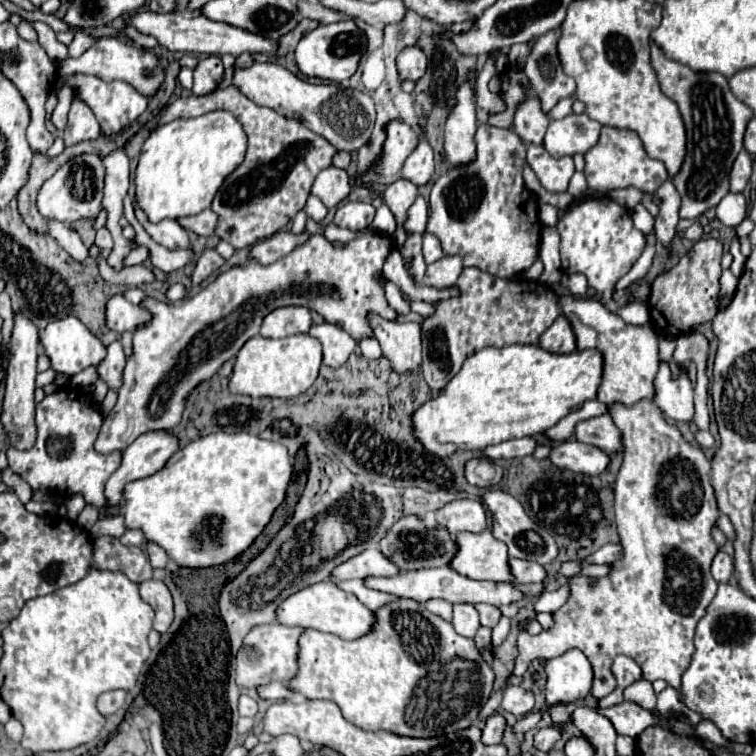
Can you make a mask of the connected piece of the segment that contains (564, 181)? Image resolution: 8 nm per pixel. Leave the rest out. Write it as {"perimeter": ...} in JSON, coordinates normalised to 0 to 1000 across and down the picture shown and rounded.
{"perimeter":[[[700,192],[697,197],[697,216],[708,226],[713,242],[729,255],[745,255],[753,247],[753,239],[761,229],[758,208],[729,208],[721,194]]]}

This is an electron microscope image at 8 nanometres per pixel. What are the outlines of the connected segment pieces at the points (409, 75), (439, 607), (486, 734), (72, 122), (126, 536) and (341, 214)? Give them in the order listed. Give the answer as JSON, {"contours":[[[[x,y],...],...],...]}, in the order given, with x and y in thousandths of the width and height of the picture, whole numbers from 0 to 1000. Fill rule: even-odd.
{"contours":[[[[552,60],[541,62],[541,65],[533,65],[525,75],[525,91],[528,91],[528,102],[533,107],[536,104],[554,107],[565,94],[565,75]]],[[[565,795],[562,806],[570,808],[570,811],[575,811],[575,813],[581,813],[581,816],[586,816],[589,821],[597,821],[599,803],[591,795]]],[[[649,946],[642,956],[644,959],[639,964],[636,983],[639,985],[660,985],[663,983],[663,972],[668,967],[668,951],[663,946]]],[[[97,131],[94,147],[91,147],[91,163],[83,173],[86,194],[102,192],[107,187],[126,187],[131,181],[134,181],[134,171],[123,147],[110,134]]],[[[168,700],[168,702],[163,705],[163,710],[160,710],[160,718],[165,718],[165,721],[187,721],[189,716],[192,716],[192,710],[189,710],[189,705],[181,702],[181,700]]],[[[459,266],[451,274],[446,274],[443,298],[459,300],[459,303],[483,303],[491,295],[493,282],[496,282],[496,274],[491,269]]]]}

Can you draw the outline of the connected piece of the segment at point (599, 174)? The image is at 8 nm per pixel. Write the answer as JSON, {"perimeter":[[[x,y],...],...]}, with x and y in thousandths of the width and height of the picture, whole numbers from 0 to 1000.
{"perimeter":[[[798,168],[792,189],[774,202],[774,234],[779,250],[792,258],[806,258],[808,253],[829,247],[866,255],[866,250],[885,237],[880,218],[869,210],[856,208],[848,184],[837,173],[819,173],[808,168]]]}

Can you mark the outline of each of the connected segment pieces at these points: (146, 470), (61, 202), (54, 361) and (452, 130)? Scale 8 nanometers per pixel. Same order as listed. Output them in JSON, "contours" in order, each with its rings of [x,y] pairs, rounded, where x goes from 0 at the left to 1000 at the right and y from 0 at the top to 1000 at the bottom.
{"contours":[[[[197,570],[181,578],[165,597],[160,618],[144,631],[139,642],[142,671],[163,671],[163,644],[168,636],[189,634],[213,620],[218,610],[234,597],[231,573],[221,570]]],[[[112,202],[99,208],[97,213],[86,216],[65,239],[52,253],[49,261],[49,274],[52,282],[60,290],[73,290],[81,295],[97,295],[102,290],[112,287],[128,287],[134,274],[134,261],[136,261],[136,239],[139,239],[139,221],[136,213],[128,205]]],[[[86,419],[81,425],[70,425],[60,433],[54,443],[57,462],[62,472],[67,475],[67,485],[81,496],[102,496],[115,485],[128,485],[142,467],[142,459],[102,422],[102,419]]],[[[615,110],[604,120],[604,139],[599,142],[589,163],[589,205],[597,218],[612,218],[626,213],[628,171],[631,171],[628,120],[623,110]]]]}

